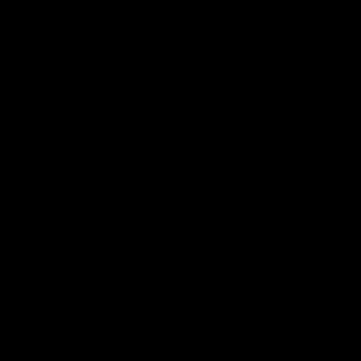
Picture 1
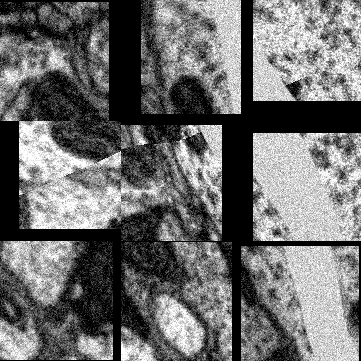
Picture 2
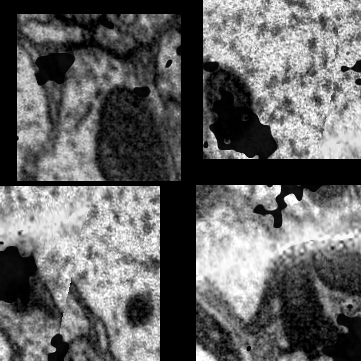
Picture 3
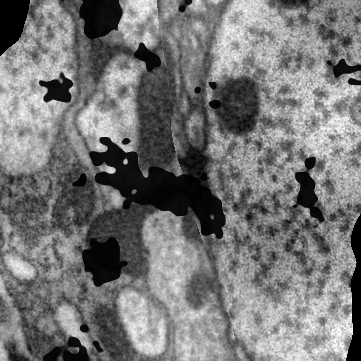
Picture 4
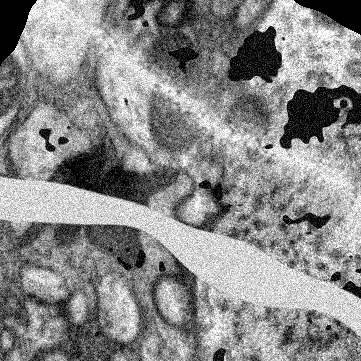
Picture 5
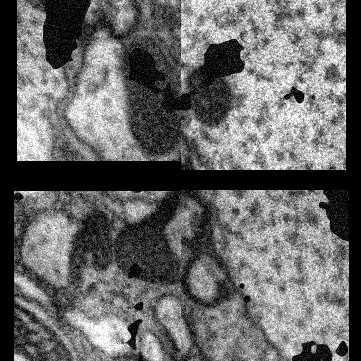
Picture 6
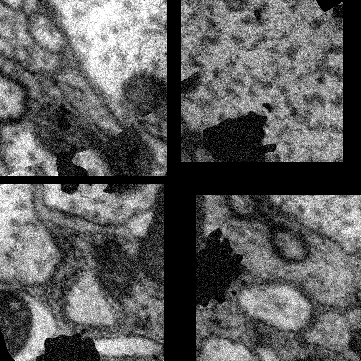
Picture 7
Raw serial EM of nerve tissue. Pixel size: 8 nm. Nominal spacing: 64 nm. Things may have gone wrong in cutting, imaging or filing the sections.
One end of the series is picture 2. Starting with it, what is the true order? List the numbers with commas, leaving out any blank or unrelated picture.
2, 3, 5, 6, 7, 4

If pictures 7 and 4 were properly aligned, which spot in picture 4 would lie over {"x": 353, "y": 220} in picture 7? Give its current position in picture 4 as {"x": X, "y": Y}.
{"x": 252, "y": 292}

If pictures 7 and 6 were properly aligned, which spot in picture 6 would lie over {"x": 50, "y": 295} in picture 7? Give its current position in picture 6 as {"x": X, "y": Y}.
{"x": 21, "y": 222}

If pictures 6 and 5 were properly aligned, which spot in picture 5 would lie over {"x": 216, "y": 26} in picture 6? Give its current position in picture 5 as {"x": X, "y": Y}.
{"x": 289, "y": 61}

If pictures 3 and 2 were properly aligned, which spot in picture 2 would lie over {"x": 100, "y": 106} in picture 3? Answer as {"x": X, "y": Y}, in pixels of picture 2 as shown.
{"x": 32, "y": 93}

